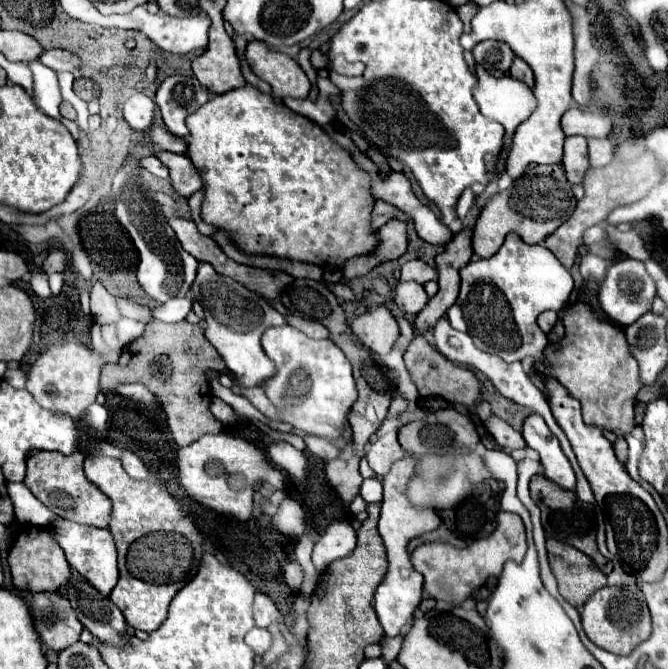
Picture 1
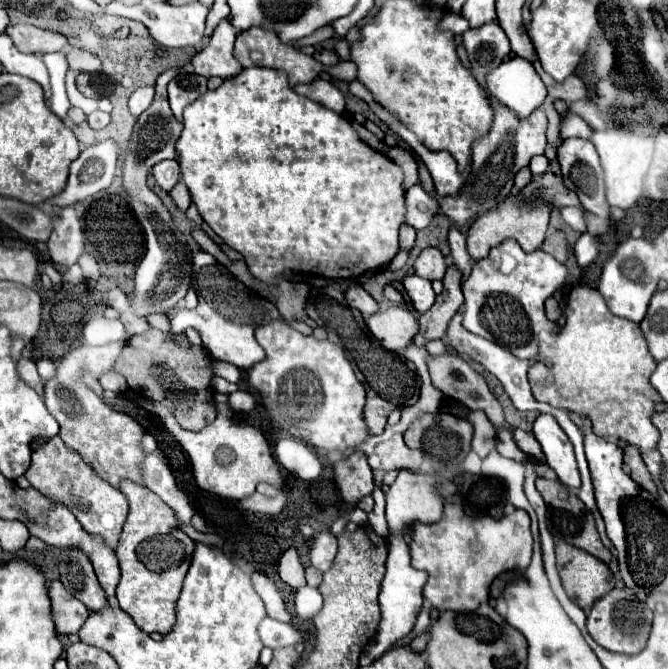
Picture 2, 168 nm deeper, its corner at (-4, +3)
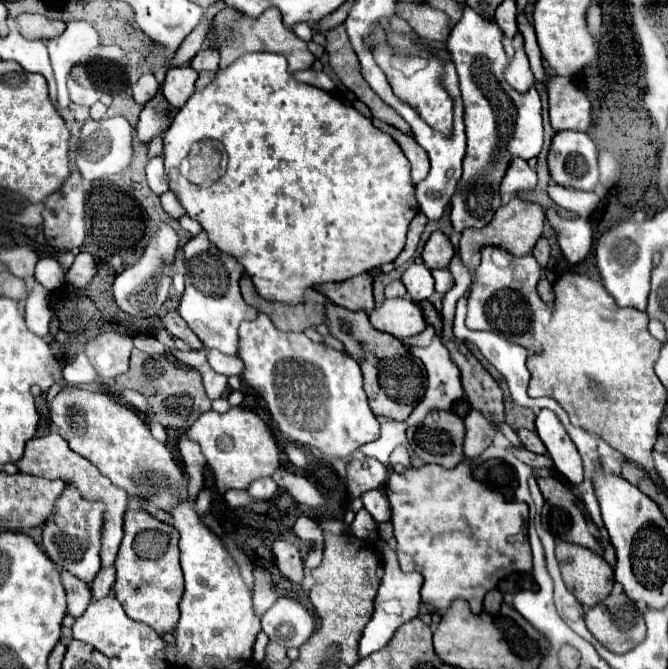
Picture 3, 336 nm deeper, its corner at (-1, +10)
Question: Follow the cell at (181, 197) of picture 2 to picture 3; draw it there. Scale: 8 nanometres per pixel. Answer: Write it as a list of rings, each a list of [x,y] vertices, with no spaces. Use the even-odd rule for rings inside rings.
[[[173,191],[163,193],[163,195],[161,195],[161,203],[163,203],[163,209],[165,209],[171,217],[175,217],[175,219],[179,219],[179,217],[185,215],[185,207],[179,203],[179,199],[177,199],[177,195],[175,195]]]

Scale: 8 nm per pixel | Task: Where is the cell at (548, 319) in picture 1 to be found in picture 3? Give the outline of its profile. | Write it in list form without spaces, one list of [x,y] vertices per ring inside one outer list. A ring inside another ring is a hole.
[[[541,277],[537,289],[539,289],[539,297],[551,307],[553,305],[553,287],[551,287],[551,283],[545,277]]]

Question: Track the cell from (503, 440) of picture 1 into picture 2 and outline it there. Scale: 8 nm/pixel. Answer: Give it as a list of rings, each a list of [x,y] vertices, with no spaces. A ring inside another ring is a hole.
[[[518,428],[512,430],[512,434],[514,434],[514,440],[516,440],[518,448],[520,448],[522,452],[526,452],[528,456],[538,458],[538,456],[542,454],[542,446],[540,446],[540,442],[534,438],[534,434],[524,432],[524,430],[518,430]]]

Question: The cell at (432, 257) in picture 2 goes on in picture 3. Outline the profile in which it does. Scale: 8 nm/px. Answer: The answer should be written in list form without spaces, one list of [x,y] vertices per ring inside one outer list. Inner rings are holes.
[[[435,231],[429,237],[429,241],[425,243],[421,259],[423,259],[425,267],[429,267],[431,271],[433,269],[445,269],[451,263],[453,253],[455,253],[455,249],[453,249],[449,237],[445,237],[441,231]]]

